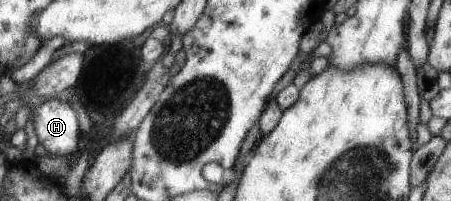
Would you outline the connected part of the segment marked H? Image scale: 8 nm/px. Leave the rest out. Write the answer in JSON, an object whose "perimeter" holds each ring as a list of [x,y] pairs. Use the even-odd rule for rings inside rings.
{"perimeter":[[[49,99],[33,110],[33,128],[38,144],[48,155],[65,158],[79,140],[79,122],[75,110],[67,102]]]}

